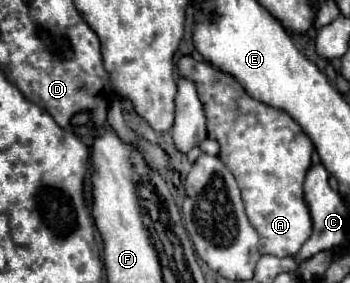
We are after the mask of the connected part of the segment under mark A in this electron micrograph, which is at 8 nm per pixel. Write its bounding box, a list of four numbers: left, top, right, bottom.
[178,54,314,256]

